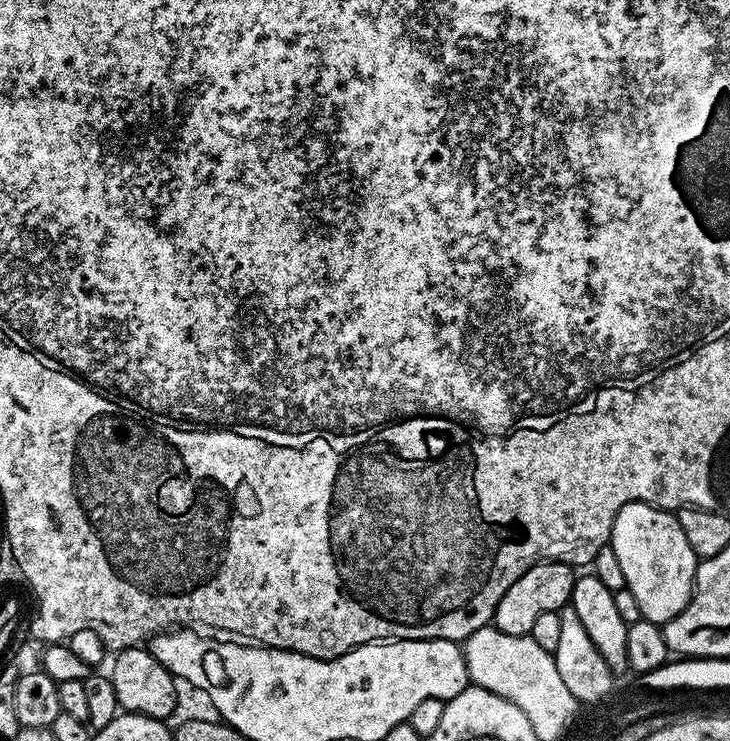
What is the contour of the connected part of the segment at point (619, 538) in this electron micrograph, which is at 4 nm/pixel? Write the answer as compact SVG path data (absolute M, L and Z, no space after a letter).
M653 504L622 506L612 523L610 546L614 554L618 554L618 566L622 566L624 586L630 590L630 594L634 594L643 619L663 626L686 607L692 598L692 589L696 582L698 558L694 550L690 550L690 542L686 542L686 534L682 534L682 526L671 511L655 508Z

